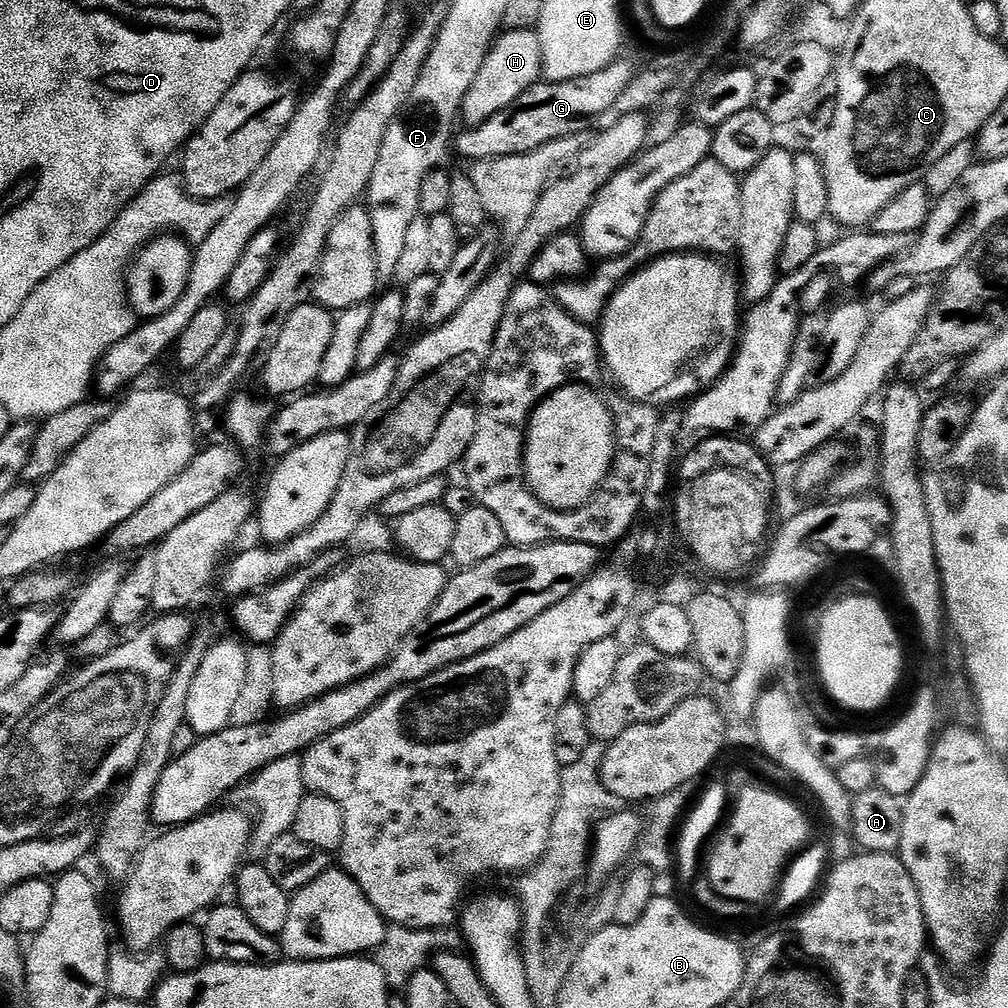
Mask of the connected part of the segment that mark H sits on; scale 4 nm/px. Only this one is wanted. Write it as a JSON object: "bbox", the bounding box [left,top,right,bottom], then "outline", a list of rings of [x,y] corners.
{"bbox":[463,28,541,126],"outline":[[[523,28],[497,35],[492,49],[488,51],[488,57],[478,70],[478,78],[474,78],[474,86],[470,86],[464,99],[463,123],[475,126],[494,118],[498,110],[506,110],[506,106],[513,104],[527,88],[537,83],[541,76],[540,37],[535,31]]]}

